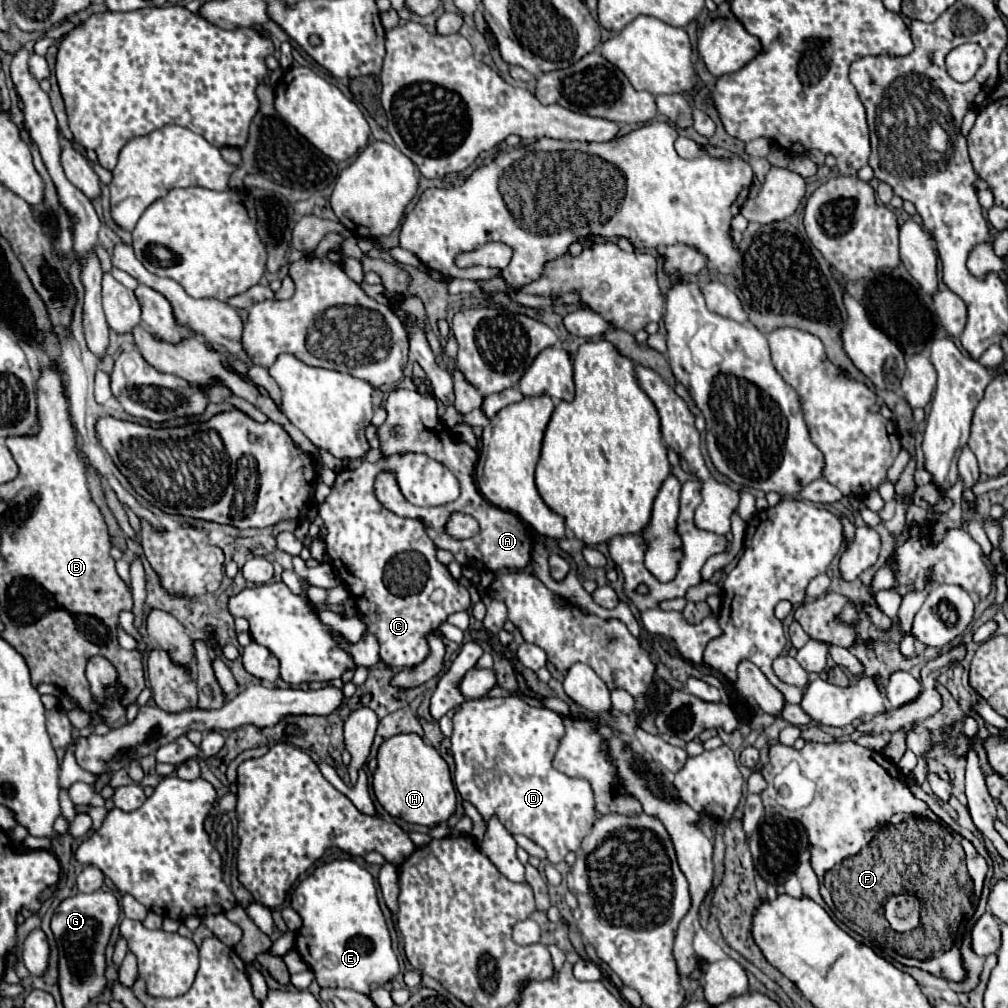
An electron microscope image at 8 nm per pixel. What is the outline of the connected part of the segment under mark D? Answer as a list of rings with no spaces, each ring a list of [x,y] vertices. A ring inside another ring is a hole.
[[[519,696],[483,698],[461,704],[453,716],[451,756],[455,760],[455,788],[463,800],[469,800],[483,820],[493,814],[511,834],[523,834],[539,844],[547,852],[551,864],[563,862],[567,852],[575,852],[581,840],[593,828],[597,818],[595,798],[587,780],[575,780],[553,770],[553,756],[559,748],[559,740],[565,736],[563,718],[549,708],[535,708],[523,702]]]

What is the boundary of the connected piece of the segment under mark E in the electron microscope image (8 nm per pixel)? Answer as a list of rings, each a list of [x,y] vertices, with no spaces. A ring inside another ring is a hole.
[[[335,860],[315,868],[291,894],[291,908],[301,916],[303,924],[295,934],[295,950],[313,970],[321,988],[349,988],[369,994],[373,984],[387,984],[399,974],[399,962],[391,948],[391,936],[377,902],[373,876],[353,860]]]

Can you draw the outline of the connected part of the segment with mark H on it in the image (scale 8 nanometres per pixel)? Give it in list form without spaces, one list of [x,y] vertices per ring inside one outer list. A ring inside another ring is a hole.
[[[397,734],[381,744],[377,752],[377,770],[373,772],[373,792],[377,802],[393,818],[421,826],[437,826],[447,822],[457,804],[445,760],[417,734]]]

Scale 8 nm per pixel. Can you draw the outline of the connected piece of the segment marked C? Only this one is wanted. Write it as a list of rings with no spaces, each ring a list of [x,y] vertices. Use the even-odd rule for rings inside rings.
[[[405,454],[405,456],[391,456],[391,458],[381,458],[379,462],[369,464],[367,460],[351,470],[343,468],[337,472],[335,484],[331,486],[331,494],[319,504],[319,518],[323,520],[323,526],[327,528],[325,536],[325,546],[327,546],[327,556],[343,580],[343,584],[349,588],[351,598],[357,606],[357,612],[361,620],[367,624],[367,632],[375,634],[379,638],[381,646],[381,660],[387,666],[395,668],[413,668],[421,664],[429,656],[429,646],[425,646],[425,634],[435,632],[449,614],[459,612],[459,610],[469,610],[471,600],[469,592],[465,586],[461,586],[443,566],[437,558],[435,552],[437,548],[425,534],[425,528],[421,522],[411,520],[411,518],[401,518],[393,514],[391,510],[385,510],[383,504],[375,498],[375,478],[383,472],[389,472],[395,476],[395,480],[453,480],[453,474],[439,464],[437,460],[431,460],[425,454]],[[435,588],[443,588],[447,592],[447,598],[443,602],[431,602],[431,594]]]

